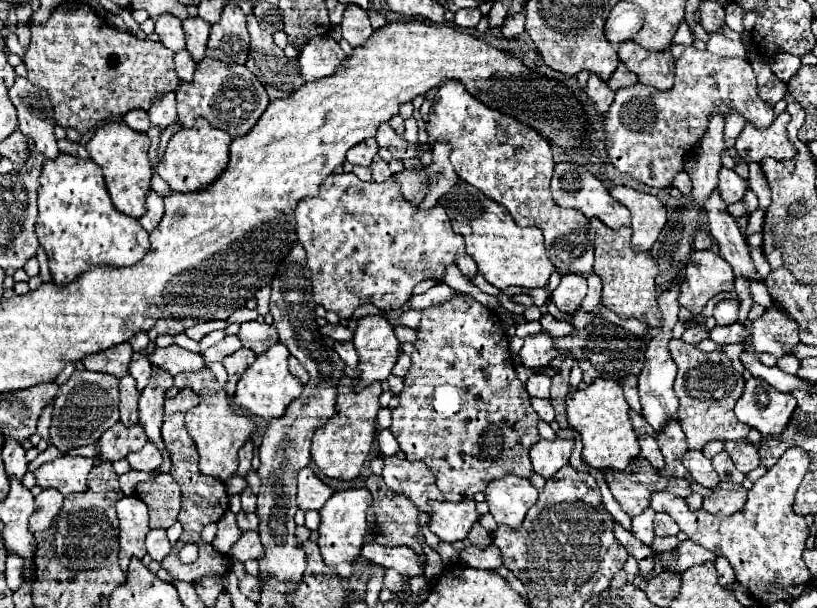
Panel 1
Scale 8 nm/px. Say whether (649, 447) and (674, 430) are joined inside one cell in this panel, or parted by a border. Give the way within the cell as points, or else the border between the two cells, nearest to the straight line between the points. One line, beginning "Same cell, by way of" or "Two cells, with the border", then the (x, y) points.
Two cells, with the border (658, 437), (660, 451), (662, 452), (662, 455), (665, 459), (664, 469), (659, 470)

